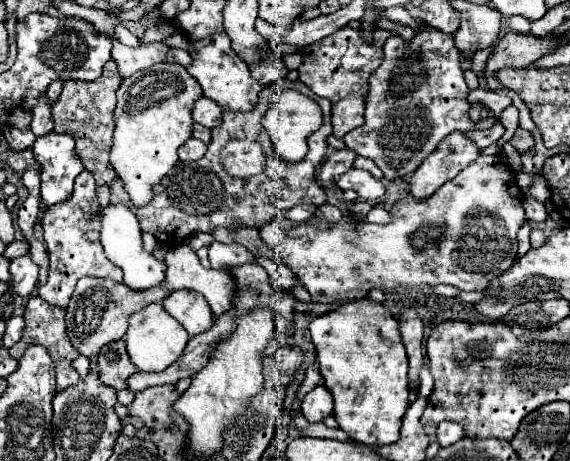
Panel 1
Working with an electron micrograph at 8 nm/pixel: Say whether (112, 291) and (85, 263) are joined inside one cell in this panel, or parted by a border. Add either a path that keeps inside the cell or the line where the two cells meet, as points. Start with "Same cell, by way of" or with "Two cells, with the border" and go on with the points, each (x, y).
Two cells, with the border (66, 309), (68, 301), (71, 301), (71, 296), (75, 291), (75, 286), (81, 278), (97, 277), (108, 278), (117, 282), (123, 281)

